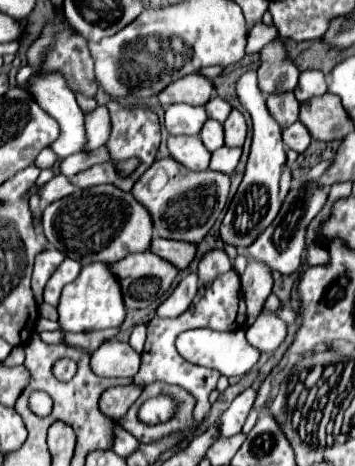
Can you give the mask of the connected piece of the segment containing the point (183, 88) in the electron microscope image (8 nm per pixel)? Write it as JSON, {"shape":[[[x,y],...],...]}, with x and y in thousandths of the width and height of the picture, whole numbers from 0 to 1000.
{"shape":[[[524,161],[496,170],[468,191],[445,200],[445,217],[473,230],[485,221],[530,221],[530,225],[575,225],[603,200],[603,182],[569,161]]]}

